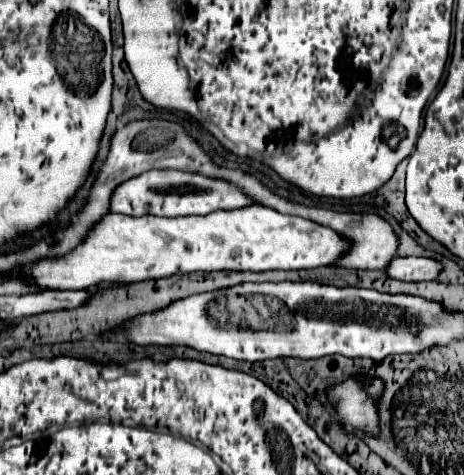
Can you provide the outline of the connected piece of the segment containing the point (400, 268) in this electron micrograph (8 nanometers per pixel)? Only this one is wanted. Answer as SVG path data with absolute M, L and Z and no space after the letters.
M396 257L384 269L392 279L402 281L432 281L440 273L440 265L434 259L424 257Z

